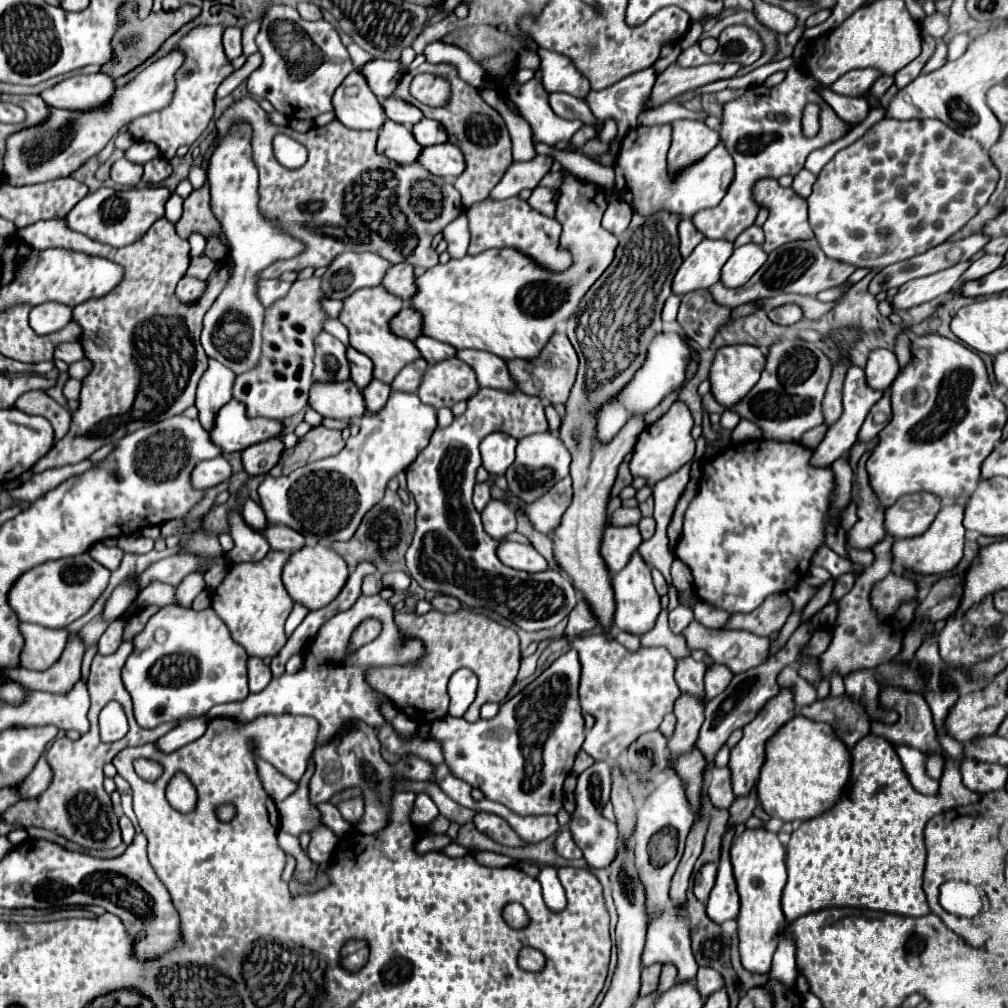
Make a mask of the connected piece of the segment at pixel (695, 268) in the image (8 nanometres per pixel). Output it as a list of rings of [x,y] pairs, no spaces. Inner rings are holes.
[[[704,239],[680,265],[672,283],[672,291],[676,295],[686,295],[696,289],[712,287],[720,281],[722,267],[732,255],[732,251],[734,245],[730,241]]]

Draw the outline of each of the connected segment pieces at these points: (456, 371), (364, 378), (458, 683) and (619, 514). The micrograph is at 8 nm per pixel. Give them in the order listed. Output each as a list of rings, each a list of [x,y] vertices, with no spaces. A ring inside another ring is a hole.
[[[454,357],[428,367],[420,385],[420,399],[434,409],[450,409],[460,401],[468,401],[478,389],[474,369]]]
[[[348,347],[346,357],[348,357],[348,361],[350,361],[350,377],[352,377],[352,381],[354,381],[360,389],[366,387],[366,383],[370,383],[370,381],[374,379],[374,375],[372,375],[374,363],[372,363],[366,355],[362,355],[360,351],[356,351],[356,349],[352,349],[352,347]]]
[[[470,669],[456,671],[448,683],[448,694],[450,696],[448,715],[462,717],[476,697],[477,687],[478,678]]]
[[[620,507],[614,511],[612,515],[612,525],[614,527],[628,527],[628,525],[636,525],[642,519],[640,509],[638,507]]]

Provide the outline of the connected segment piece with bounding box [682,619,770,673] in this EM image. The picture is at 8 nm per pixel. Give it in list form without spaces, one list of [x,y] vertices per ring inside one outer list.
[[[696,619],[694,623],[690,623],[690,627],[686,627],[686,631],[682,631],[682,637],[686,639],[686,645],[690,649],[704,649],[716,663],[730,667],[734,673],[742,673],[764,663],[770,647],[770,637],[758,637],[750,631],[738,631],[738,629],[710,629],[698,623]]]

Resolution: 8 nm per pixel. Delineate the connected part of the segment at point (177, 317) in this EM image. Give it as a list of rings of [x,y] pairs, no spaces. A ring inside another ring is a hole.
[[[166,217],[158,219],[140,241],[120,249],[70,231],[64,219],[34,223],[20,229],[18,237],[38,251],[62,247],[112,259],[124,267],[124,279],[114,291],[102,299],[90,299],[74,307],[74,321],[84,329],[80,343],[84,345],[86,357],[94,363],[94,369],[82,381],[80,407],[72,413],[70,431],[32,467],[32,473],[80,463],[100,447],[112,443],[112,435],[118,441],[122,435],[128,435],[128,427],[130,431],[138,431],[194,405],[198,381],[208,367],[208,357],[198,335],[202,333],[202,319],[210,303],[226,287],[228,271],[224,265],[218,265],[208,277],[208,289],[202,301],[184,305],[174,291],[186,273],[190,245],[176,235],[174,223]]]

